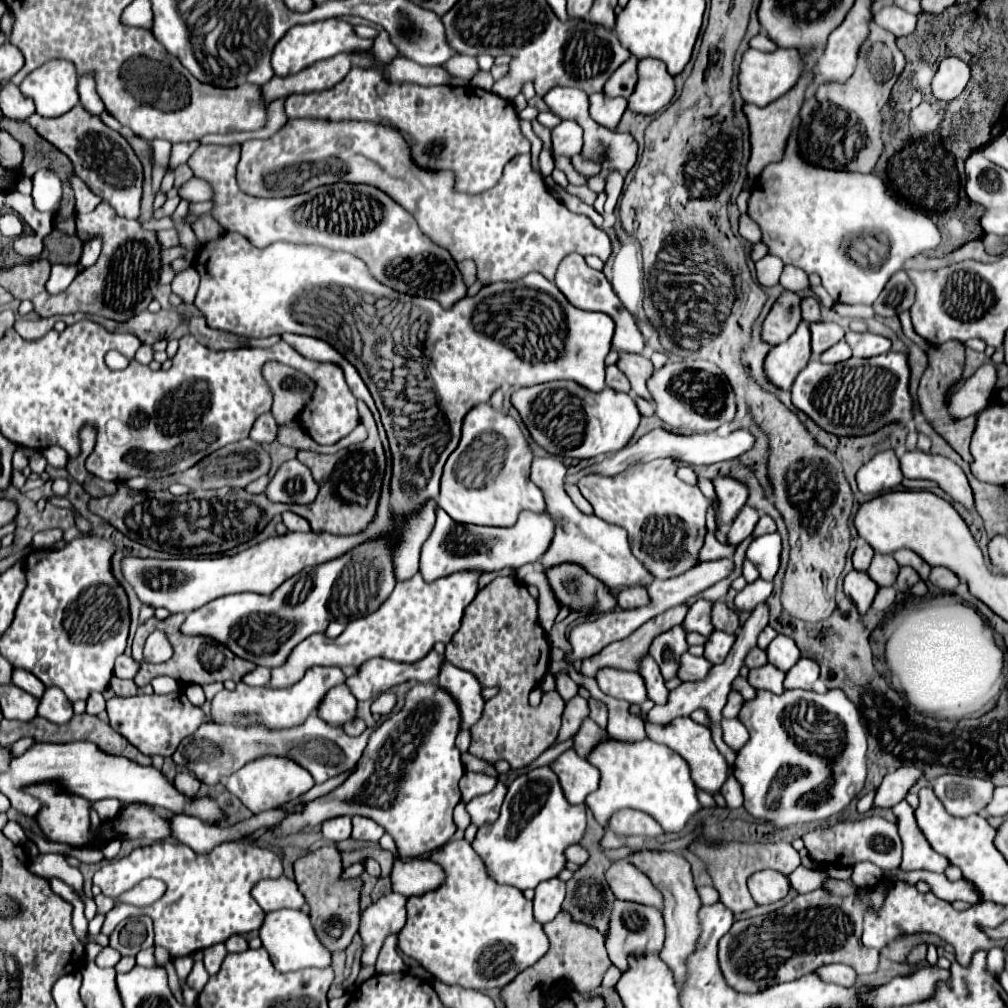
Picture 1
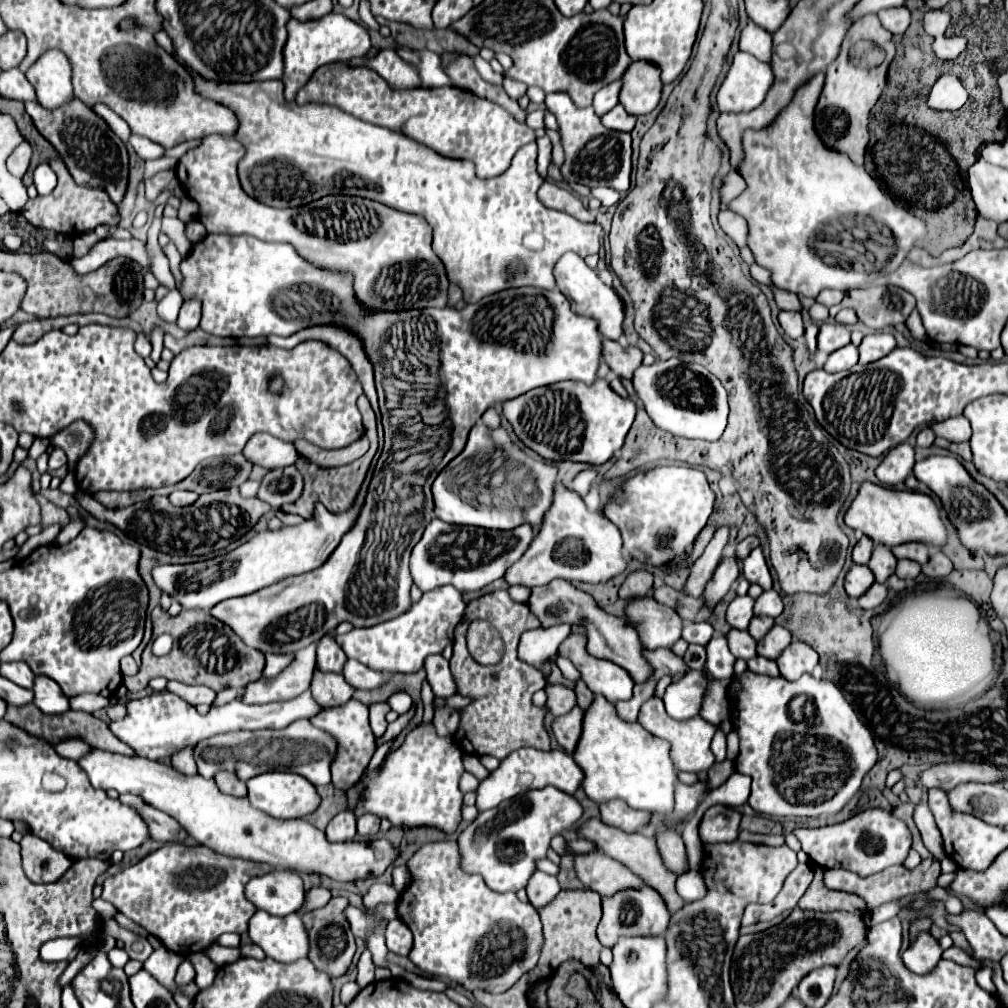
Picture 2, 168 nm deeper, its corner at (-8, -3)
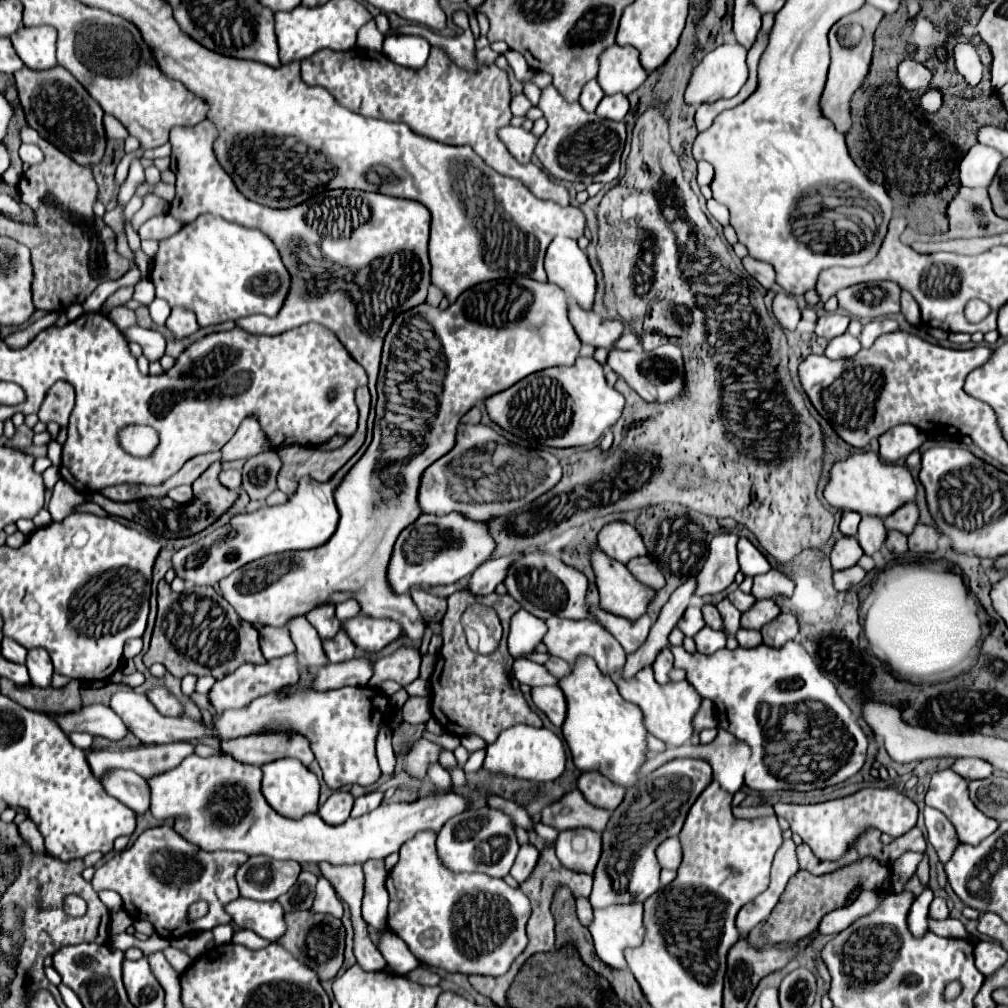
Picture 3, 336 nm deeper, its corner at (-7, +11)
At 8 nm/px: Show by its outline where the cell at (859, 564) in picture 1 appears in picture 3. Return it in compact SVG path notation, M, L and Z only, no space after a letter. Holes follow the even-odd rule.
M843 510L841 522L839 522L839 530L841 530L841 534L845 534L845 536L855 536L855 534L857 534L857 526L859 526L859 520L861 520L861 516L859 516L857 512L851 512L851 510Z

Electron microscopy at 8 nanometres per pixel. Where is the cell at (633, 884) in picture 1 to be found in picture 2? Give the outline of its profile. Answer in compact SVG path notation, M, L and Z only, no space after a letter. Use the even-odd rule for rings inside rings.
M600 852L576 854L576 872L582 884L600 896L614 896L622 890L640 890L644 886L628 866L622 866L618 860L608 858Z

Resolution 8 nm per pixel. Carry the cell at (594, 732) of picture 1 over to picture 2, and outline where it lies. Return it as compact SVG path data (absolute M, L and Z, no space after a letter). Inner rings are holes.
M574 708L570 714L556 718L552 724L558 744L568 754L574 754L574 750L578 746L578 740L582 736L582 722L584 722L584 712L580 708Z

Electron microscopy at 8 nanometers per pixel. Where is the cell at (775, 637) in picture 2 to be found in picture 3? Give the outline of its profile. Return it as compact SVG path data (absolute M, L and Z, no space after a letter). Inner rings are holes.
M757 600L749 612L741 614L741 628L751 628L751 630L761 630L763 624L771 622L781 610L773 600Z

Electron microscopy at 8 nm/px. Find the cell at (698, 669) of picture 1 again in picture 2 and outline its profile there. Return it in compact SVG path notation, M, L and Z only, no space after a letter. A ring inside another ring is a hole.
M646 650L646 658L658 670L660 678L662 676L684 676L686 672L690 672L684 658L676 656L672 650L654 650L654 652Z

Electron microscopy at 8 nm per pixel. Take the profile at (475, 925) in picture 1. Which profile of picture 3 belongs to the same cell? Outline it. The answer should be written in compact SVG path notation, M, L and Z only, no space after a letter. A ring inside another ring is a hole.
M419 832L413 840L407 840L401 846L399 862L391 868L385 882L389 892L387 926L409 946L411 954L417 956L421 964L467 976L469 974L501 976L509 970L511 962L527 946L525 924L531 914L529 900L519 888L511 888L499 878L491 878L479 872L455 874L443 868L443 864L437 858L435 838L437 838L435 832Z

